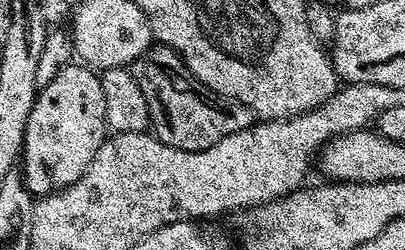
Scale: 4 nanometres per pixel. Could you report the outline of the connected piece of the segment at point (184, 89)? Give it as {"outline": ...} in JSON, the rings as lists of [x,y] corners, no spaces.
{"outline":[[[160,44],[131,63],[133,78],[147,100],[152,133],[158,140],[177,150],[206,150],[211,144],[219,144],[223,136],[254,125],[253,111],[206,90],[196,78],[182,72],[184,70],[185,61],[171,47]]]}

